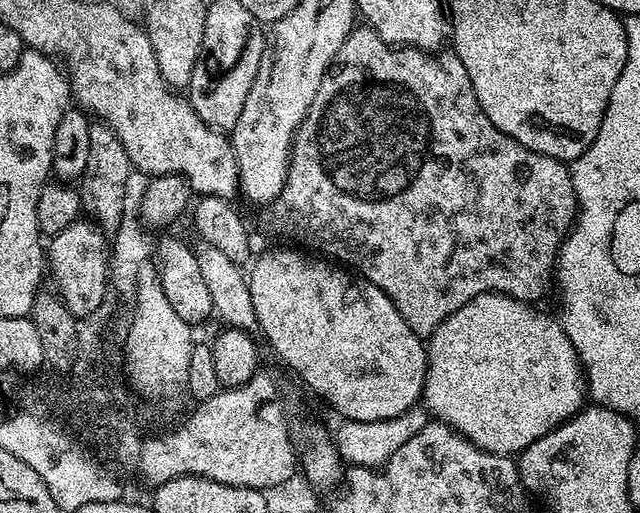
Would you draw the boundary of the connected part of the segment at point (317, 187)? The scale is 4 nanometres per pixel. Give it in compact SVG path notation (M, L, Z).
M354 28L347 36L343 48L339 48L333 57L328 72L319 84L319 92L315 92L315 100L311 100L311 108L293 137L289 175L283 192L271 203L272 210L274 228L283 237L290 238L293 241L290 243L310 246L305 248L352 268L365 281L375 284L375 288L382 290L391 304L395 304L399 316L407 320L411 332L425 340L439 328L439 324L443 324L443 320L447 320L455 311L463 308L463 304L475 300L475 296L480 294L509 294L530 304L536 303L536 298L543 297L549 286L551 290L557 268L557 254L573 229L578 208L570 167L557 158L528 150L511 136L499 132L499 128L495 128L495 124L491 124L483 112L475 96L471 76L467 76L467 68L463 68L456 54L394 48L375 31Z

